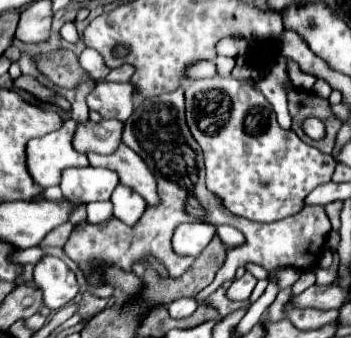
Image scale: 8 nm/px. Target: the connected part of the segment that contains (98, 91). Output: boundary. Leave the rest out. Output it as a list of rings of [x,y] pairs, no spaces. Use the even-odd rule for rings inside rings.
[[[99,81],[95,89],[87,95],[87,105],[103,119],[127,121],[133,109],[133,89],[129,87],[129,83]]]

